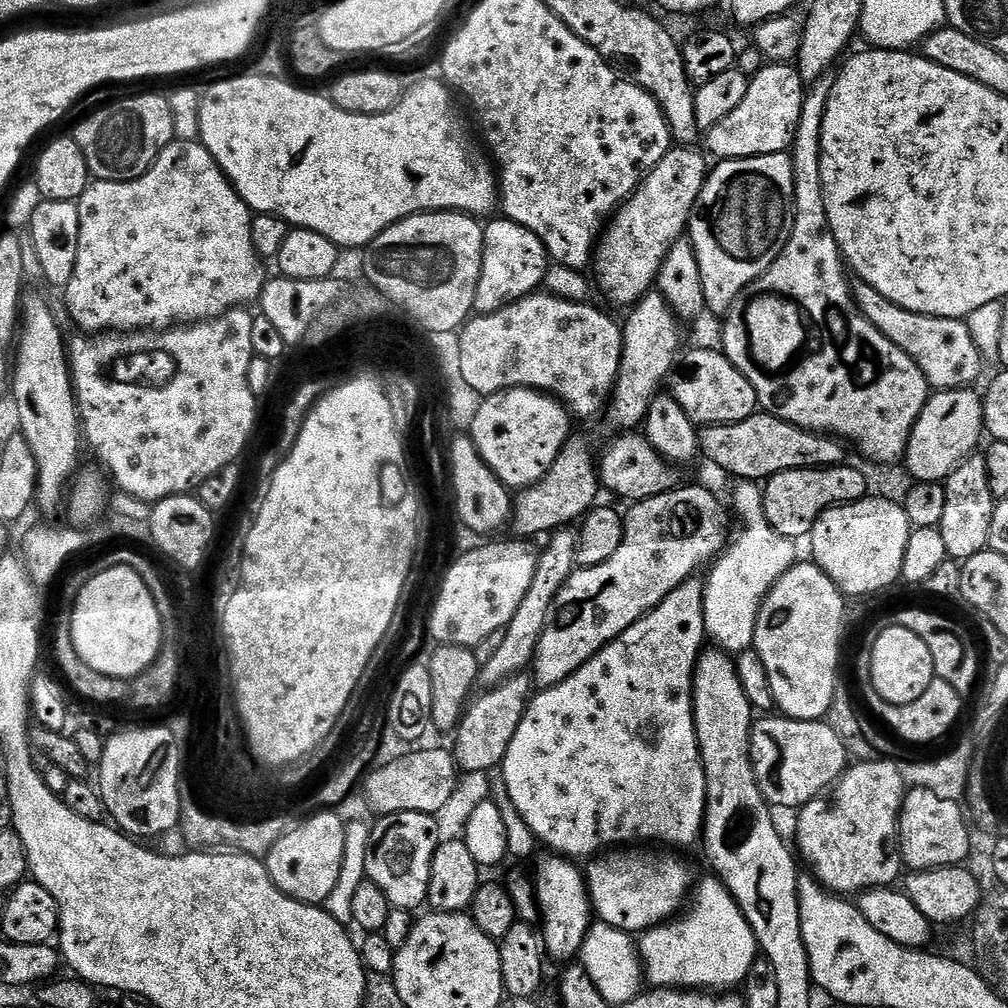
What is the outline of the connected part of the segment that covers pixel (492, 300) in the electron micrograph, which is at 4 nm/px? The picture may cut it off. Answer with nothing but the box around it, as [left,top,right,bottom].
[473,216,550,315]

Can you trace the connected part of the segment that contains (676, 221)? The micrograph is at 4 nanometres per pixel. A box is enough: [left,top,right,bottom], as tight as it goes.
[594,146,710,306]

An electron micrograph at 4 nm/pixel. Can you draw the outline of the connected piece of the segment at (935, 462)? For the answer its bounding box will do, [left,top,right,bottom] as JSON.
[902,388,985,482]

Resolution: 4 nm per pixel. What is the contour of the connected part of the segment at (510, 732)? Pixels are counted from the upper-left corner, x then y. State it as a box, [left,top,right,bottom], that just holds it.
[454,676,534,773]

